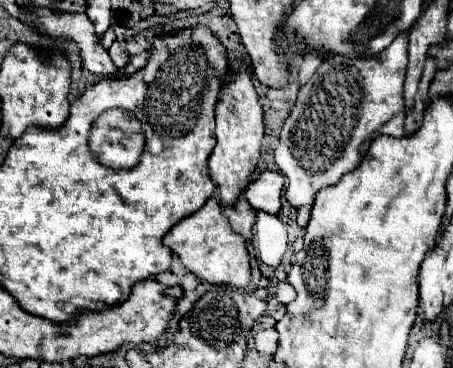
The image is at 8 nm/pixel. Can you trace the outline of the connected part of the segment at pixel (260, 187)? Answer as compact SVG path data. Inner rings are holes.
M263 172L251 186L245 190L245 198L255 210L263 210L267 214L279 214L281 210L281 190L283 176L279 172Z

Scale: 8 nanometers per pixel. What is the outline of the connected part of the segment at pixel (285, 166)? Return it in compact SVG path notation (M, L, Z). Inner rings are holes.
M401 32L379 56L327 56L319 70L301 86L295 108L275 148L275 164L289 180L285 196L295 208L311 206L321 188L339 182L343 174L355 170L373 138L381 134L405 134L403 82L407 70L407 42L407 34Z

